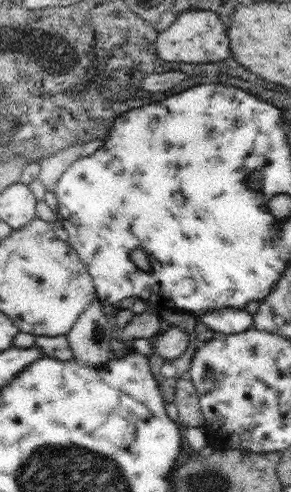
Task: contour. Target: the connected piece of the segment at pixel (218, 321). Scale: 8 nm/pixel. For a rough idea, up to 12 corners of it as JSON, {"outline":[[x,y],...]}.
{"outline":[[220,308],[197,316],[217,335],[252,328],[245,308]]}

